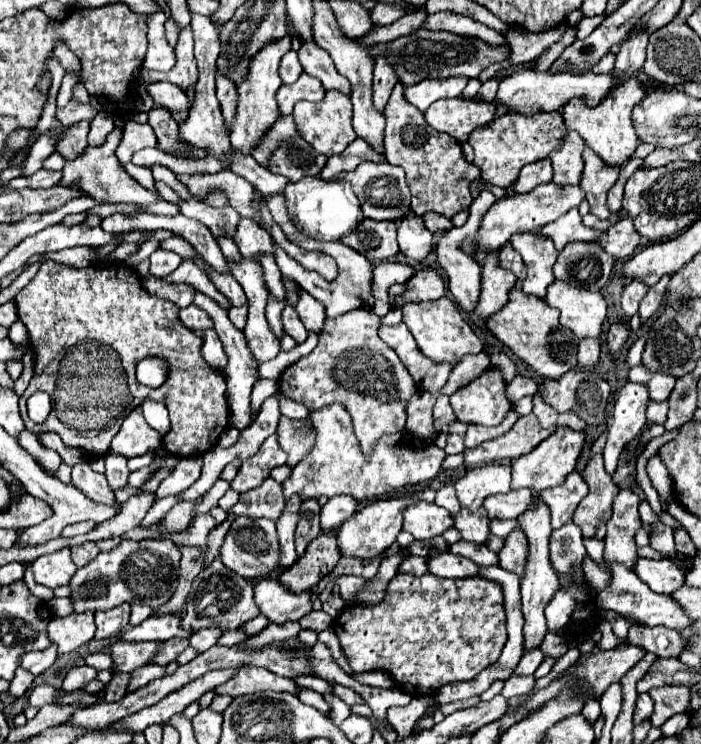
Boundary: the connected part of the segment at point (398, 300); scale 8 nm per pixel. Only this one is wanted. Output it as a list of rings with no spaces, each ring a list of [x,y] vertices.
[[[420,270],[408,280],[408,290],[395,298],[396,308],[401,308],[406,300],[436,300],[444,296],[444,282],[436,270]]]

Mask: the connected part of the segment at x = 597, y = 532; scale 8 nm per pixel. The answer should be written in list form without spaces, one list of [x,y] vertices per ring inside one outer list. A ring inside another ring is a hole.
[[[602,454],[592,456],[588,466],[582,470],[586,484],[590,486],[588,496],[578,504],[573,523],[580,526],[584,538],[604,540],[606,536],[606,522],[610,520],[610,506],[618,494],[618,486],[604,470]]]

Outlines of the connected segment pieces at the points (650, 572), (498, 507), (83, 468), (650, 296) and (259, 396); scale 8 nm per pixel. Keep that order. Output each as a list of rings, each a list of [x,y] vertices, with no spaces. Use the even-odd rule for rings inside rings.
[[[638,558],[634,572],[644,584],[650,586],[650,590],[660,594],[672,594],[676,588],[684,584],[684,572],[680,572],[678,566],[668,558],[662,560]]]
[[[522,488],[486,498],[484,508],[488,510],[490,518],[506,520],[506,518],[518,518],[520,514],[536,508],[536,500],[528,488]]]
[[[88,462],[84,464],[76,464],[72,468],[72,486],[76,486],[78,490],[82,490],[88,498],[96,500],[96,502],[102,502],[102,504],[114,504],[116,498],[106,482],[106,476],[104,474],[96,474]]]
[[[662,276],[662,280],[660,280],[658,284],[654,284],[654,286],[648,288],[648,294],[646,294],[644,300],[640,302],[640,310],[638,310],[642,322],[650,320],[652,316],[656,316],[656,314],[660,312],[662,302],[664,302],[664,292],[666,292],[668,280],[670,280],[670,276]]]
[[[261,378],[256,382],[251,394],[251,408],[252,417],[254,420],[258,415],[261,404],[267,399],[267,397],[272,396],[278,391],[278,382],[273,379],[263,379]]]

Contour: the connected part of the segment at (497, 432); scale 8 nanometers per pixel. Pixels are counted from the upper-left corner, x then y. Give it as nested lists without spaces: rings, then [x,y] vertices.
[[[512,408],[512,410],[506,414],[506,418],[502,420],[502,424],[498,424],[498,426],[494,426],[494,428],[470,424],[470,426],[468,426],[468,432],[466,432],[466,438],[464,438],[464,446],[466,446],[466,448],[474,448],[474,446],[478,446],[478,444],[482,444],[482,442],[486,442],[486,440],[492,440],[492,438],[498,438],[498,436],[506,434],[506,432],[514,426],[514,422],[516,422],[518,418],[520,418],[518,412]]]

